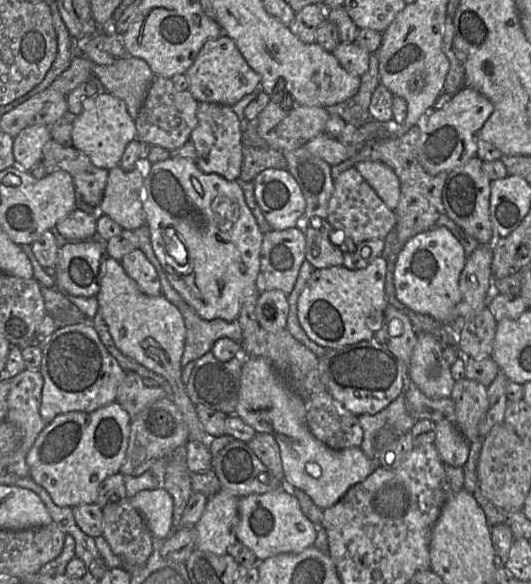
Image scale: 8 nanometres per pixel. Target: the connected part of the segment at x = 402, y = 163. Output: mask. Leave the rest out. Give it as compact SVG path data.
M415 125L402 136L380 138L367 142L349 159L338 165L331 166L331 177L333 180L345 170L355 167L357 163L363 161L375 161L386 164L398 176L400 181L400 198L394 210L396 224L394 229L384 239L385 247L382 253L386 263L386 272L393 272L393 275L399 253L407 241L419 233L434 228L439 217L445 213L443 188L449 172L432 175L421 166L417 156L417 141L420 135L420 125Z

